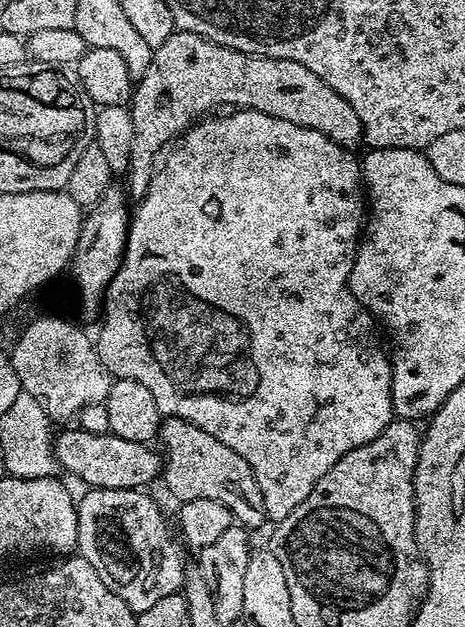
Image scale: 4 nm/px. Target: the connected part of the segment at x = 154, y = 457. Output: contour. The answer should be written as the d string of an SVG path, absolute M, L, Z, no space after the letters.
M80 428L65 430L53 439L53 451L62 471L74 474L84 485L99 490L140 490L148 482L158 481L163 458L144 442L123 440L114 434L96 434Z

